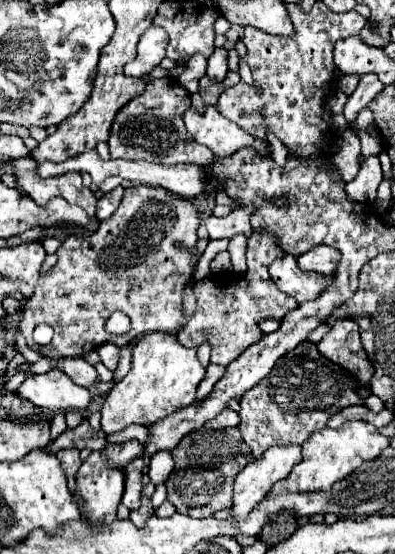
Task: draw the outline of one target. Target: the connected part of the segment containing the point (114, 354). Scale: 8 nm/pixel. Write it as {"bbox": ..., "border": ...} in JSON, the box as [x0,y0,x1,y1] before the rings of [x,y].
{"bbox":[98,343,120,371],"border":[[[104,343],[102,347],[98,347],[98,355],[100,355],[100,361],[110,369],[114,371],[118,367],[118,359],[120,359],[120,349],[112,343]]]}

